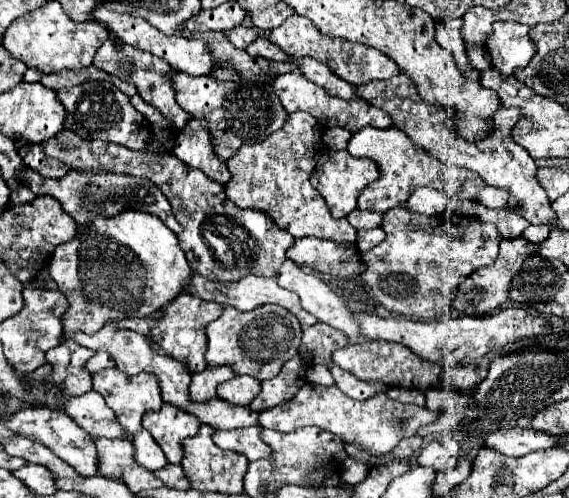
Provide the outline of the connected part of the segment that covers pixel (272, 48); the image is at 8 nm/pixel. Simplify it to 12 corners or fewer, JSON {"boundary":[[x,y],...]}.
{"boundary":[[257,38],[247,46],[251,56],[277,62],[287,60],[267,38]]}

